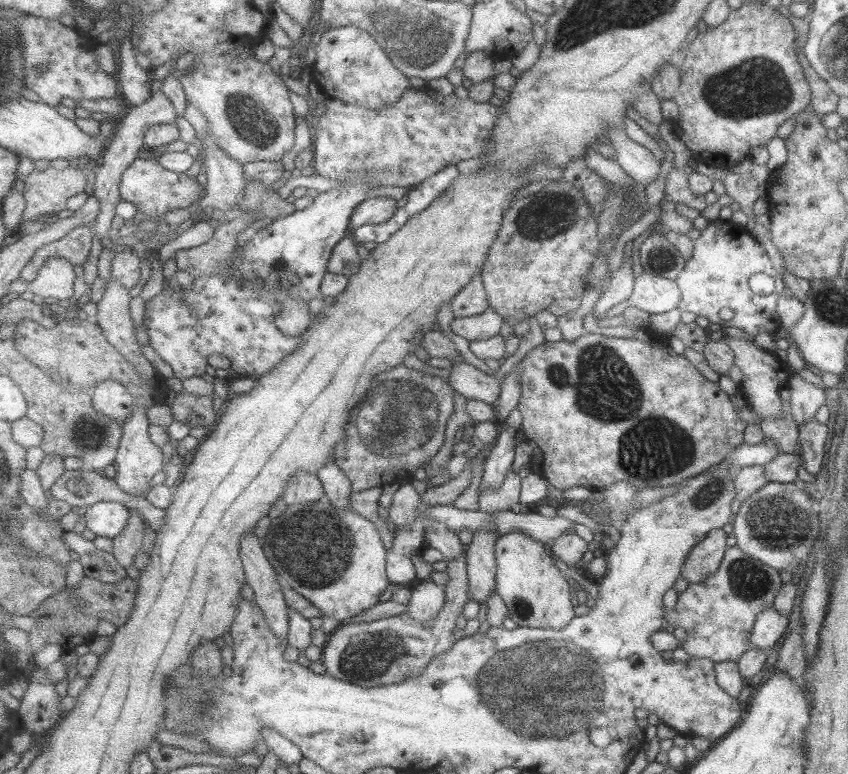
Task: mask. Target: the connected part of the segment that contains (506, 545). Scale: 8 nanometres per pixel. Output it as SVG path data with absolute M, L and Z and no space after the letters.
M514 531L499 538L497 555L497 592L507 602L510 617L520 627L563 629L576 618L574 587L558 568L554 552L548 552L544 541L524 531Z

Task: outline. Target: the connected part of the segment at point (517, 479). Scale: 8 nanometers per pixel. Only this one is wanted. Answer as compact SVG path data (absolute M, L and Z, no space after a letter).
M510 471L509 477L500 489L486 489L481 492L480 509L487 513L495 513L510 510L514 504L522 504L523 480L518 472Z

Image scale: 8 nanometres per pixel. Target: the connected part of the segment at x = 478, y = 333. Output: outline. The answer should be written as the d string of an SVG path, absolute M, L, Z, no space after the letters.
M490 307L484 314L458 318L452 322L455 334L473 343L476 340L488 340L500 334L504 328L504 318L497 310Z

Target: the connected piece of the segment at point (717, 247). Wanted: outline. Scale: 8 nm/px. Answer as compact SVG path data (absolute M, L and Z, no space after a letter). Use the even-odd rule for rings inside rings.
M720 218L708 220L706 227L701 230L700 236L693 240L692 257L685 262L684 268L680 271L675 281L681 290L681 301L677 306L681 312L694 312L697 316L706 317L710 323L725 325L731 327L733 332L742 335L749 334L753 337L762 333L776 335L782 327L778 316L777 302L779 296L786 288L783 276L778 274L772 267L772 262L764 247L743 226L736 226L730 221ZM756 272L764 272L775 281L775 291L770 295L758 295L750 289L748 279ZM722 308L731 308L734 312L734 317L726 324L718 315Z

